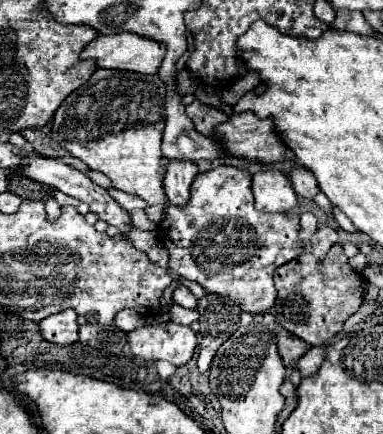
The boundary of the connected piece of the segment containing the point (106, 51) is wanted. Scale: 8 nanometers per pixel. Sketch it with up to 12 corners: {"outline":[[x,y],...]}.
{"outline":[[136,33],[100,35],[80,59],[152,75],[164,45]]}

